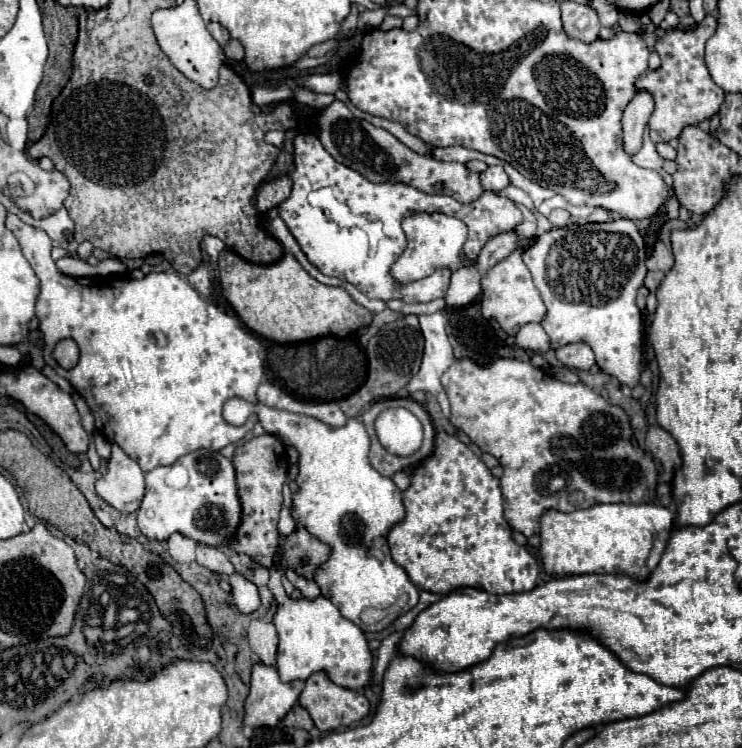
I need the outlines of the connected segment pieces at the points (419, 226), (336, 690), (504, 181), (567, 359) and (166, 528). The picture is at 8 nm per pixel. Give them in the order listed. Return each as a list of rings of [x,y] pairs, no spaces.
[[[417,214],[403,220],[403,230],[407,234],[407,250],[401,254],[401,258],[391,268],[391,274],[397,282],[407,284],[413,280],[421,280],[437,268],[451,268],[457,270],[463,264],[473,264],[467,260],[461,252],[465,240],[467,240],[467,226],[447,214]]]
[[[315,672],[305,680],[305,688],[299,696],[299,704],[311,714],[315,726],[323,732],[329,732],[335,726],[351,726],[353,722],[359,722],[369,714],[369,700],[363,694],[343,688],[343,686],[337,686],[335,682],[331,682],[327,678],[325,672]]]
[[[489,166],[485,172],[479,174],[481,178],[481,186],[483,190],[491,190],[491,192],[499,192],[503,190],[505,186],[509,186],[509,178],[505,174],[505,170],[501,166]]]
[[[573,342],[557,348],[557,358],[577,370],[591,370],[591,366],[595,364],[595,354],[585,342]]]
[[[195,450],[171,466],[145,472],[145,498],[137,512],[139,530],[149,540],[167,540],[179,532],[197,544],[229,546],[241,524],[241,500],[237,494],[233,462],[213,450]]]

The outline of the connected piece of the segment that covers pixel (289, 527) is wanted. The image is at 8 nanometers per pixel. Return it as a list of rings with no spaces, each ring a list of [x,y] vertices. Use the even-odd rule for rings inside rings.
[[[281,510],[281,518],[279,518],[279,526],[277,526],[281,538],[287,538],[289,534],[295,532],[295,524],[293,522],[295,520],[291,518],[291,510]]]

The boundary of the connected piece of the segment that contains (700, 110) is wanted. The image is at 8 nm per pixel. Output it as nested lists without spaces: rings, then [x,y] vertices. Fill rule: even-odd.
[[[705,16],[705,20],[691,30],[669,30],[657,40],[655,50],[661,56],[661,68],[655,72],[647,70],[635,82],[635,88],[645,88],[655,98],[655,110],[649,120],[649,134],[653,142],[669,142],[671,138],[677,138],[685,126],[699,124],[701,120],[717,114],[725,92],[711,80],[705,64],[705,44],[715,30],[717,20],[713,16]]]

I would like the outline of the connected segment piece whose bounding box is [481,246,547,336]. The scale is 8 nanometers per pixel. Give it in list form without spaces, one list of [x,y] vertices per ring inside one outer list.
[[[523,246],[513,250],[503,262],[495,264],[481,280],[481,284],[483,284],[483,292],[481,292],[483,316],[495,318],[501,324],[501,328],[511,336],[515,336],[519,332],[519,328],[529,322],[541,322],[547,312],[543,298],[531,280],[531,272],[527,270],[527,266],[521,260],[523,250],[525,250]]]

